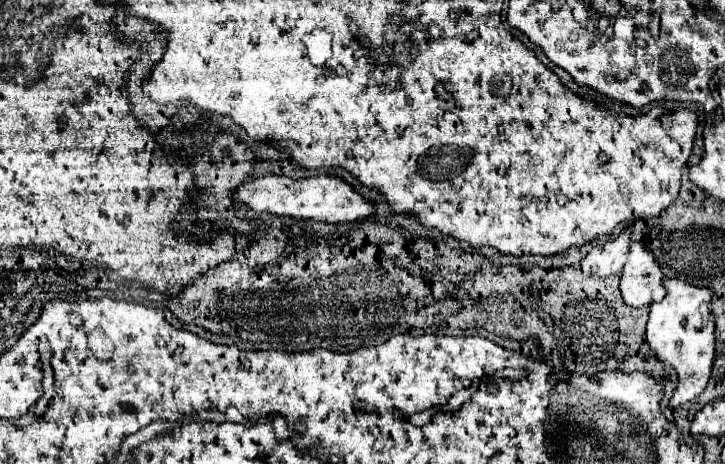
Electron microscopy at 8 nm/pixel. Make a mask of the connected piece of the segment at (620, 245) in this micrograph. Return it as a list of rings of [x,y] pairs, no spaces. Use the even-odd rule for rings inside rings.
[[[625,228],[615,240],[605,242],[603,246],[595,246],[583,260],[581,260],[581,270],[589,276],[589,274],[597,274],[597,276],[613,276],[613,274],[621,274],[627,254],[629,254],[629,236],[631,236],[631,228]]]

